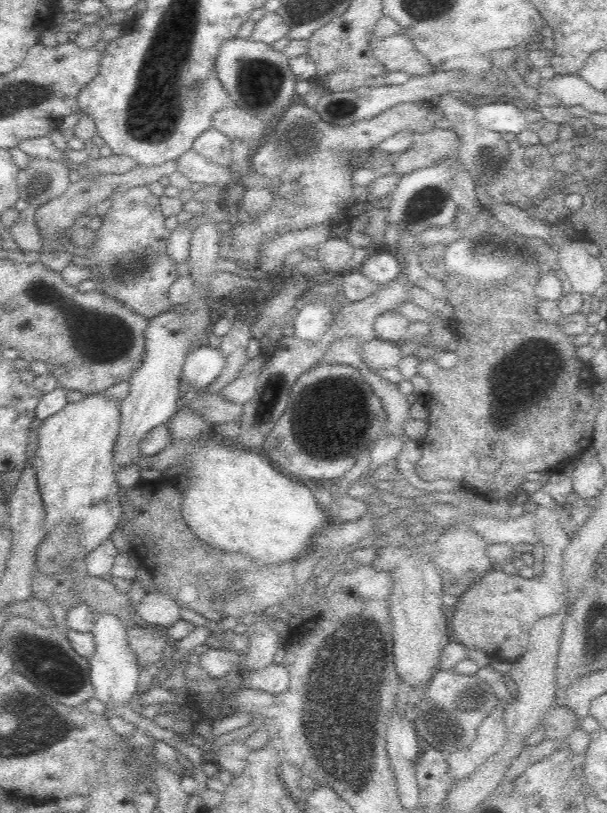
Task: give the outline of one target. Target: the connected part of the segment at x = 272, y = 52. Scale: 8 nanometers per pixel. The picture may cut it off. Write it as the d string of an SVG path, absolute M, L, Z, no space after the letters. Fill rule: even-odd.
M232 38L220 46L216 58L216 76L225 90L228 92L232 103L237 105L254 116L259 116L266 120L274 120L280 114L286 112L292 105L290 100L296 97L294 84L297 78L290 65L289 58L286 57L283 50L275 50L272 45L264 42L256 42L251 38Z

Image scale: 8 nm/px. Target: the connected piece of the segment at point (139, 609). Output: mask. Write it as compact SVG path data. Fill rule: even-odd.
M148 591L134 603L138 618L154 628L167 628L180 619L181 606L167 594Z

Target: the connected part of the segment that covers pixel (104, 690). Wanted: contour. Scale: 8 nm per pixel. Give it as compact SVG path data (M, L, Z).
M100 614L91 630L94 637L94 652L88 659L90 667L90 682L92 683L94 698L105 704L111 715L127 714L129 700L136 694L138 688L138 672L136 655L130 650L127 643L127 625L115 614Z

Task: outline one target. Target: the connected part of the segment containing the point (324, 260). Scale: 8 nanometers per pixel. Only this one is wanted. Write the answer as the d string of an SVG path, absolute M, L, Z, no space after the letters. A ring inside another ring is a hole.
M330 237L318 246L313 255L321 262L326 272L340 276L348 270L354 249L355 247L350 245L345 238Z

